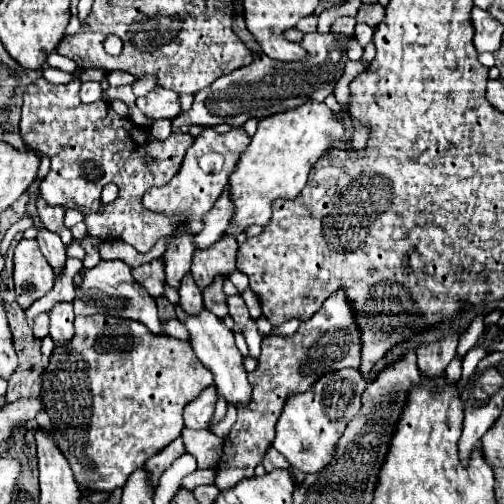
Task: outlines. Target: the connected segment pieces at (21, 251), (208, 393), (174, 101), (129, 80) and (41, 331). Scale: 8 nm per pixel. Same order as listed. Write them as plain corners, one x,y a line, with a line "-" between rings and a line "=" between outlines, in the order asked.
22,239
14,249
14,283
16,301
22,309
28,309
54,287
54,273
36,239
=
216,387
204,389
194,403
186,405
184,411
184,425
190,429
208,429
214,415
214,403
216,403
=
156,87
146,97
136,97
136,105
142,113
146,113
150,119
174,119
180,109
180,95
176,91
=
112,71
108,74
107,80
110,86
132,85
136,79
126,71
=
40,313
32,325
34,339
44,339
49,335
49,316
46,313

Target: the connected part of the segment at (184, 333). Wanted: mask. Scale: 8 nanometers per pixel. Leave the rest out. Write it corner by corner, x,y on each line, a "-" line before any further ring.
170,319
164,323
164,333
166,335
172,335
172,337
178,337
182,341
190,341
190,333
188,329
178,321
178,319

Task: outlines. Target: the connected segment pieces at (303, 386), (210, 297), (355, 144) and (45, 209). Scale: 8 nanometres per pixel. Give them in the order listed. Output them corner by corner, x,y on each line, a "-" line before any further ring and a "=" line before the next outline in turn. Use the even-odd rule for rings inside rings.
336,291
322,303
312,319
300,323
292,337
270,335
262,339
258,367
248,373
252,399
248,405
240,405
238,419
224,441
224,455
216,467
216,487
220,491
230,489
238,481
254,475
256,465
262,463
276,437
276,421
292,395
308,391
326,373
360,365
360,329
356,321
358,317
346,301
346,291
=
216,279
214,287
210,287
210,291
204,291
204,303
224,303
226,295
222,293
222,281
224,279
=
350,115
350,119
352,119
352,125
354,125
354,135
352,135
352,143
350,143
350,149
348,151
360,151
360,149
366,147
368,139
370,139
370,127
362,125
352,115
=
38,199
36,205
38,205
38,213
40,213
40,219
44,221
46,229
48,229
48,231
54,231
56,235
60,235
62,243
68,245
68,243
72,241
72,233
70,233
70,229
66,229
66,227
62,225
64,209
62,209
62,207
52,207
52,205
48,205
44,199

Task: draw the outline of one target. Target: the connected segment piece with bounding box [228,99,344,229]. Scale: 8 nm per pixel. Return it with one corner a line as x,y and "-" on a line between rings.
306,101
304,105
300,105
294,111
282,113
282,115
272,115
266,117
258,123
258,131
252,137
250,145
246,147
246,151
242,151
234,171
228,177
228,185
230,185
230,201
234,205
234,215
232,215
232,223
240,229
248,227
248,225
266,225
272,216
271,206
276,199
296,199
300,195
300,191
306,185
308,173
312,169
312,165
316,163
316,159
330,147
342,149
344,143
340,141
340,137
344,135
344,129
338,121
336,115
330,113
330,109
324,103
318,101

